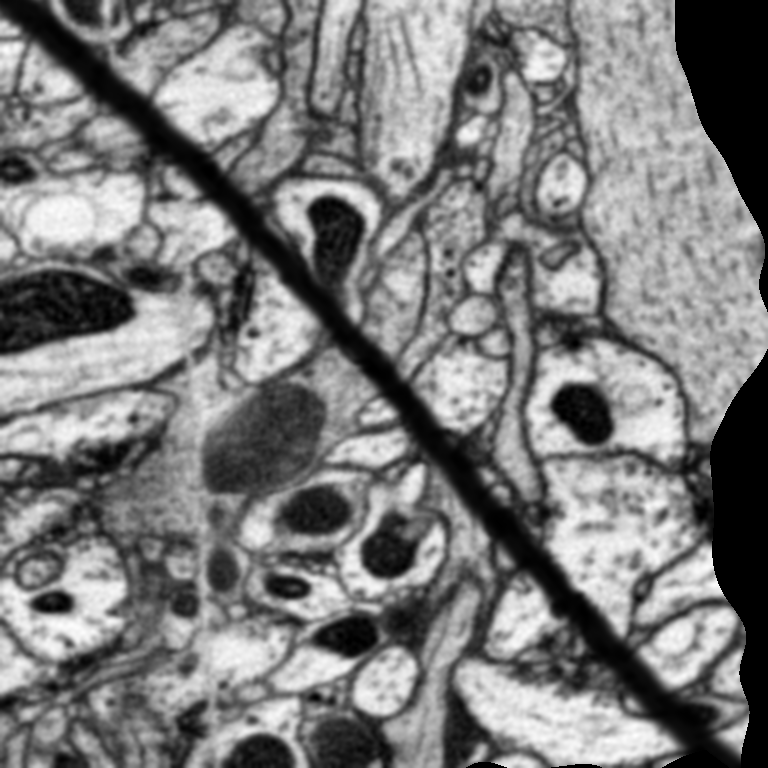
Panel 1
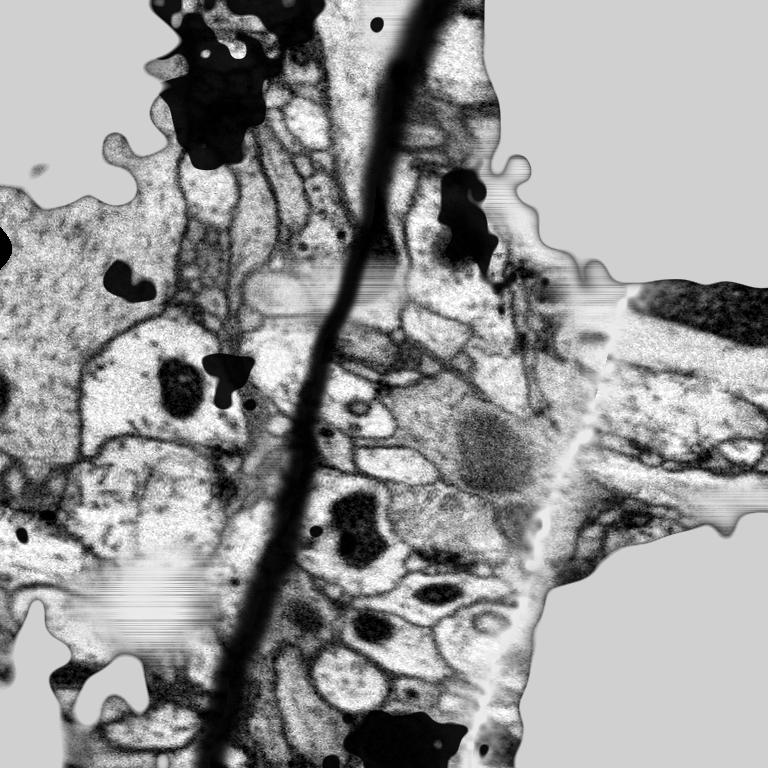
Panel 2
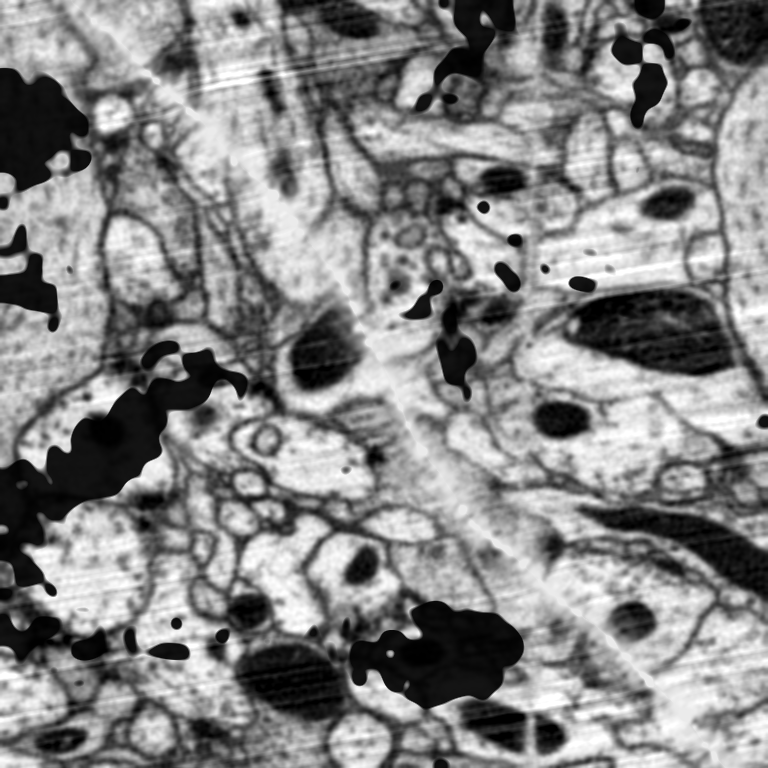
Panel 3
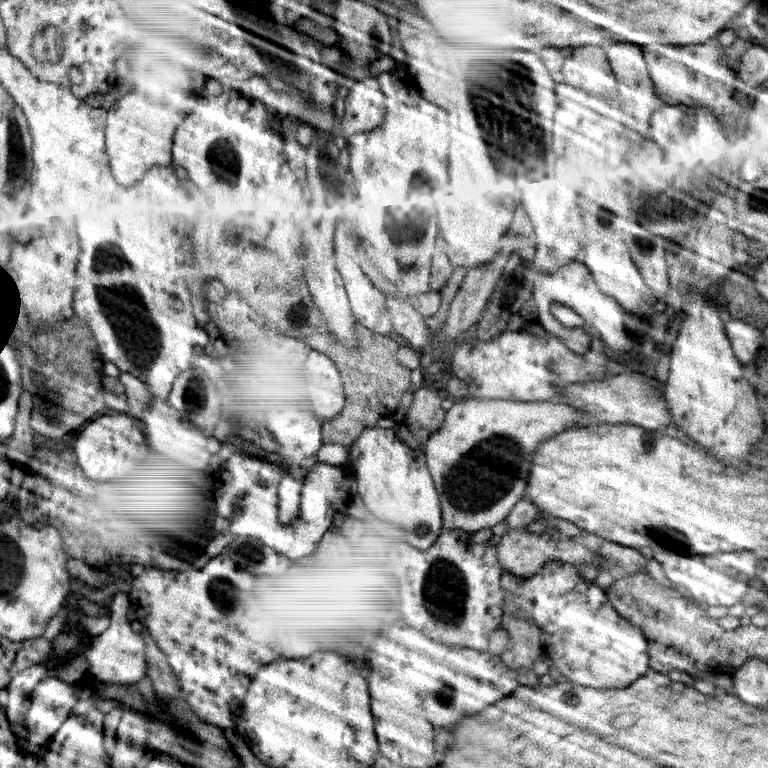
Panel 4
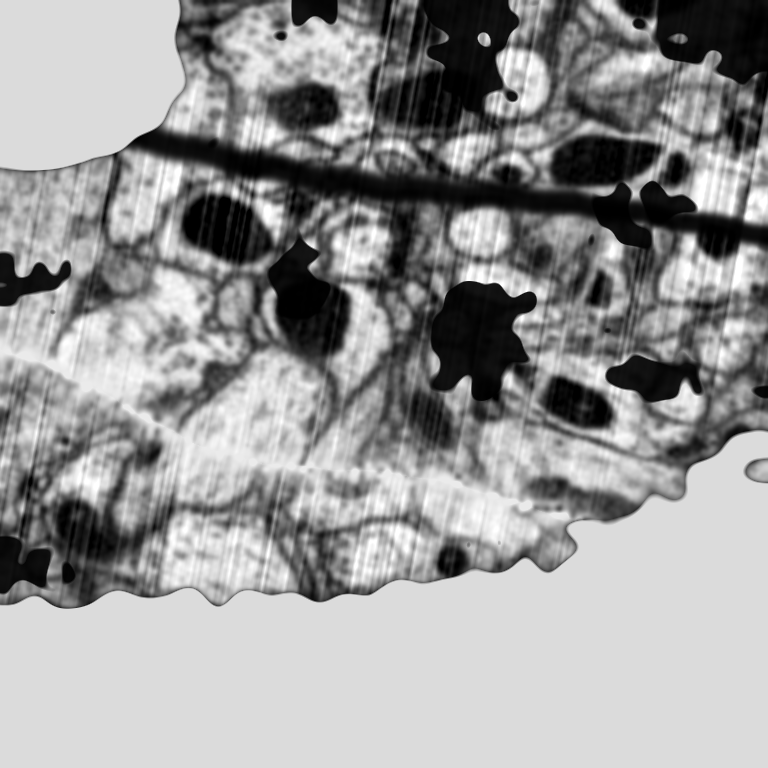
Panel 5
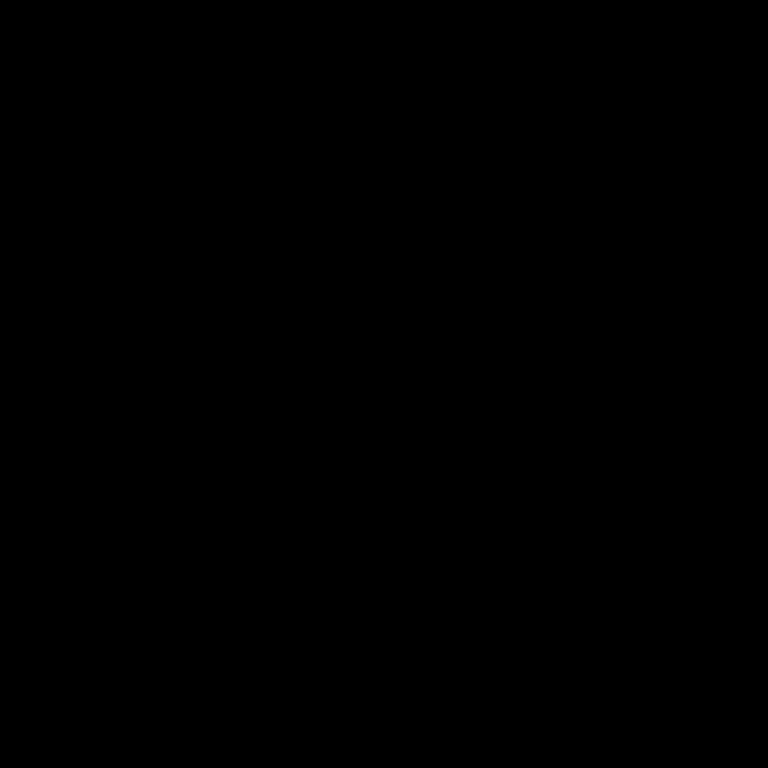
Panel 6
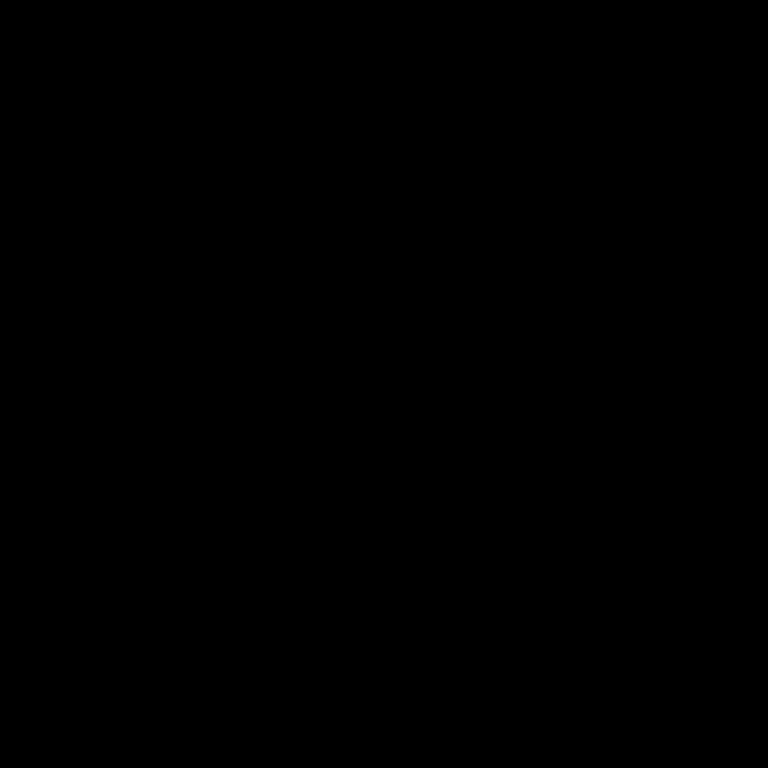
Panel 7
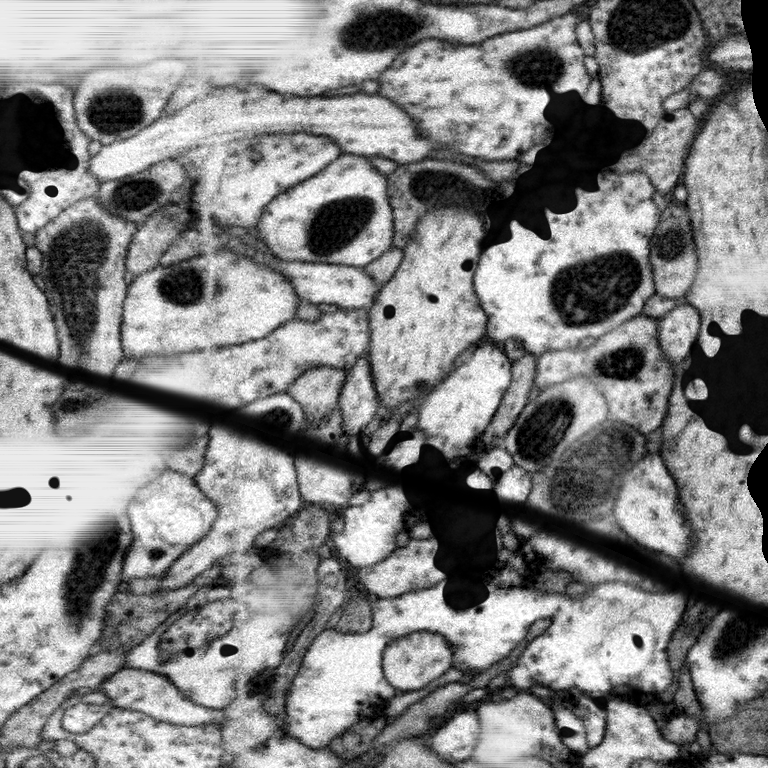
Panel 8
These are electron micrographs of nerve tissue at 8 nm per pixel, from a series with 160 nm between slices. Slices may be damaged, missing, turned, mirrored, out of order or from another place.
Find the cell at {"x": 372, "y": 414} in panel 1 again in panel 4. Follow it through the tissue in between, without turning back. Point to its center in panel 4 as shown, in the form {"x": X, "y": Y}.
{"x": 394, "y": 483}

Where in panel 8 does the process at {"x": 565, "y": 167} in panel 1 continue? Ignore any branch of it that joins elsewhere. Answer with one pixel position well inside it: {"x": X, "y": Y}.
{"x": 575, "y": 258}

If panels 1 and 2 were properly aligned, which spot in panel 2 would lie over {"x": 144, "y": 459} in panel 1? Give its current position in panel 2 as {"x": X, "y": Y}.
{"x": 613, "y": 444}

